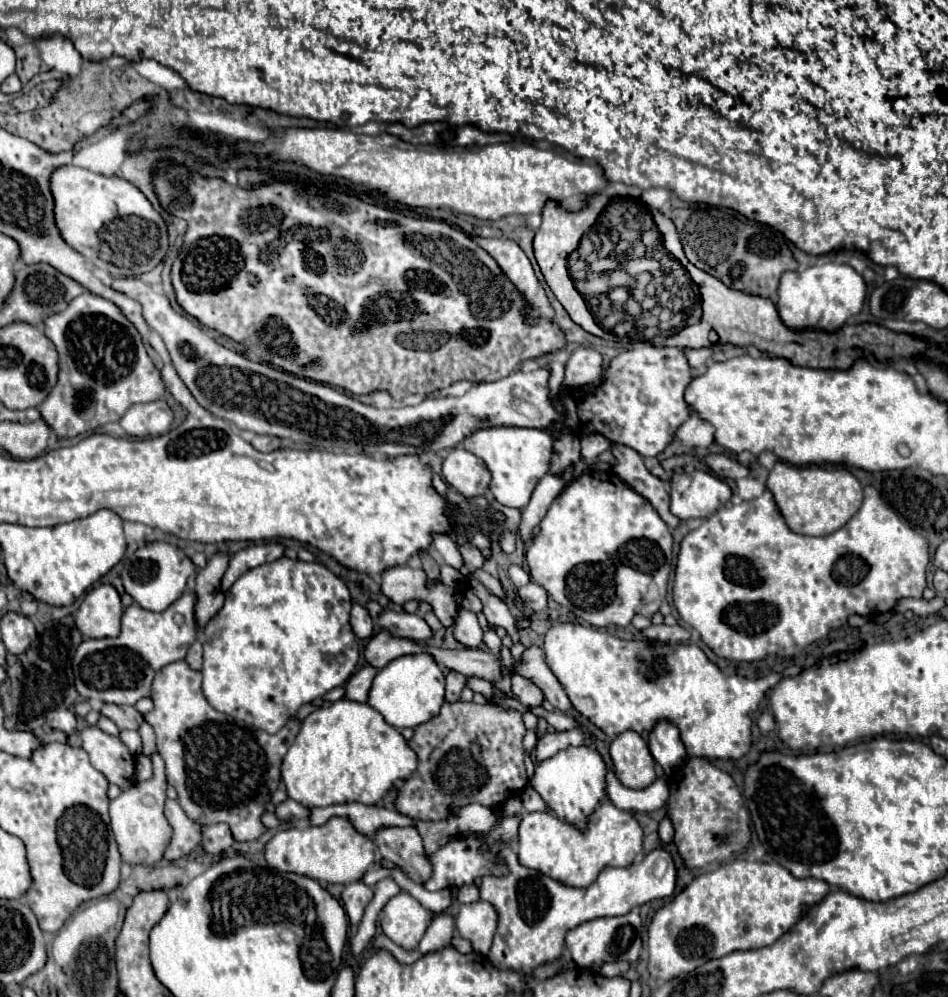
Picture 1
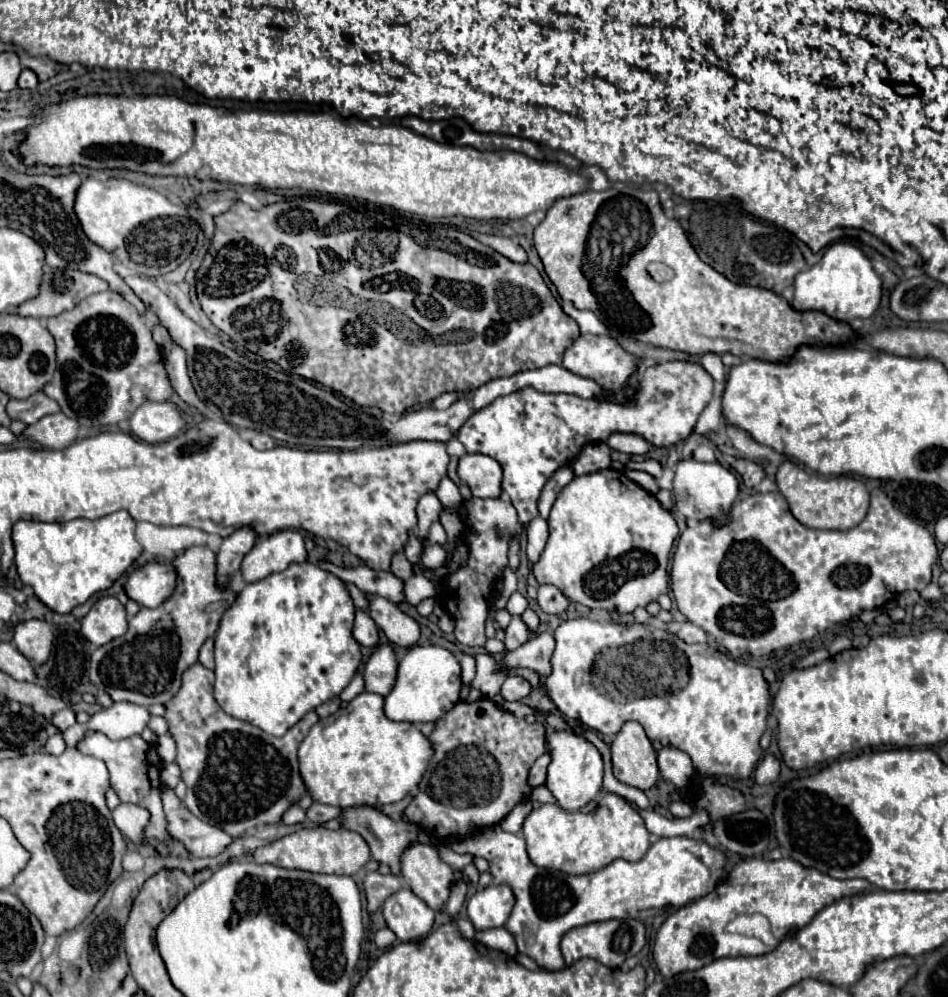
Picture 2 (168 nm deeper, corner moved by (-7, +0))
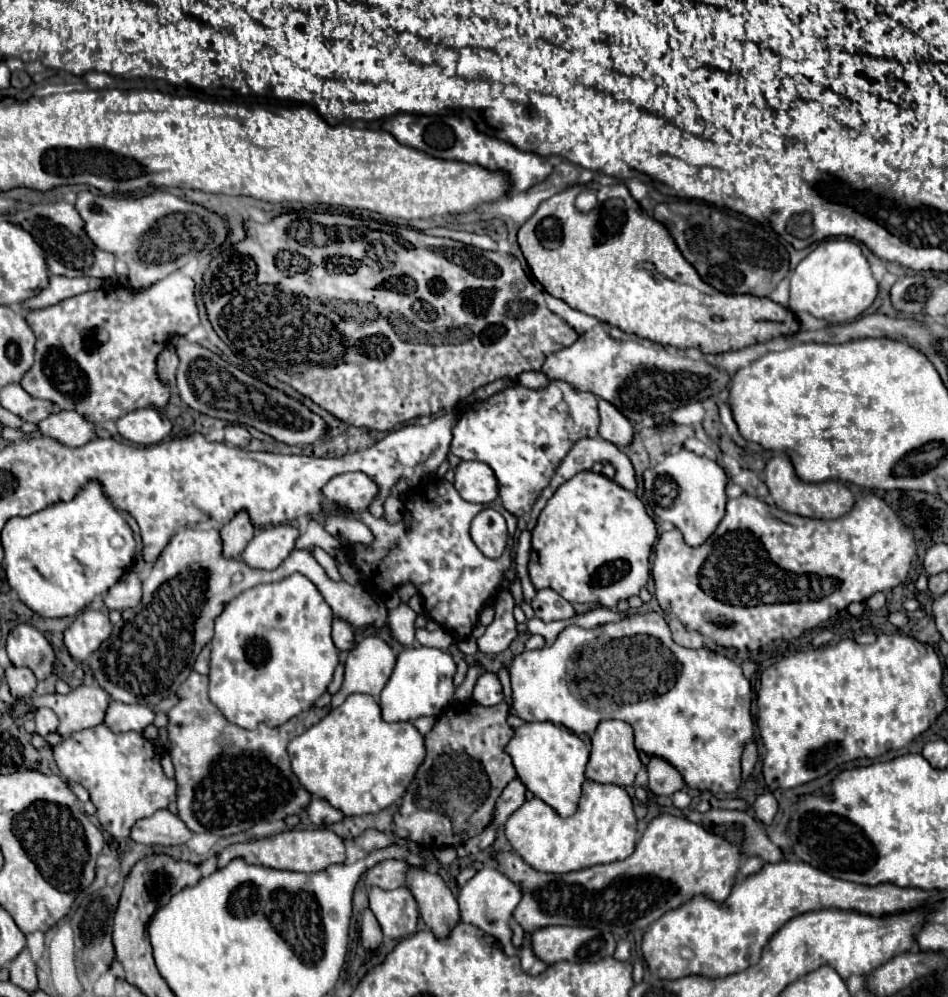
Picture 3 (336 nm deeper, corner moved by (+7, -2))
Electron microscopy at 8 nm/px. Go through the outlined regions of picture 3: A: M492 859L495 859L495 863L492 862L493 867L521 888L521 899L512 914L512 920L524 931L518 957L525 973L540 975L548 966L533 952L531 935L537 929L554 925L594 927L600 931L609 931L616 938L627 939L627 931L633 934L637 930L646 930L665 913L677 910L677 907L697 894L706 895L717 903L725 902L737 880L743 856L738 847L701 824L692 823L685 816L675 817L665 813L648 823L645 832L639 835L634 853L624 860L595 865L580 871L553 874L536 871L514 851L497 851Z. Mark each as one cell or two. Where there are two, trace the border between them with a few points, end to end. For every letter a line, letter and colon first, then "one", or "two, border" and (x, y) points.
A: one

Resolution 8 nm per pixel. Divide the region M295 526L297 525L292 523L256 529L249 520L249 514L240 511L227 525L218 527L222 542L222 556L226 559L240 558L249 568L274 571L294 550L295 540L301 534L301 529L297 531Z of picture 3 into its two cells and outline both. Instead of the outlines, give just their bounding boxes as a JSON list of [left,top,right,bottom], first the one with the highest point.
[[218,511,257,559],[240,523,301,571]]

